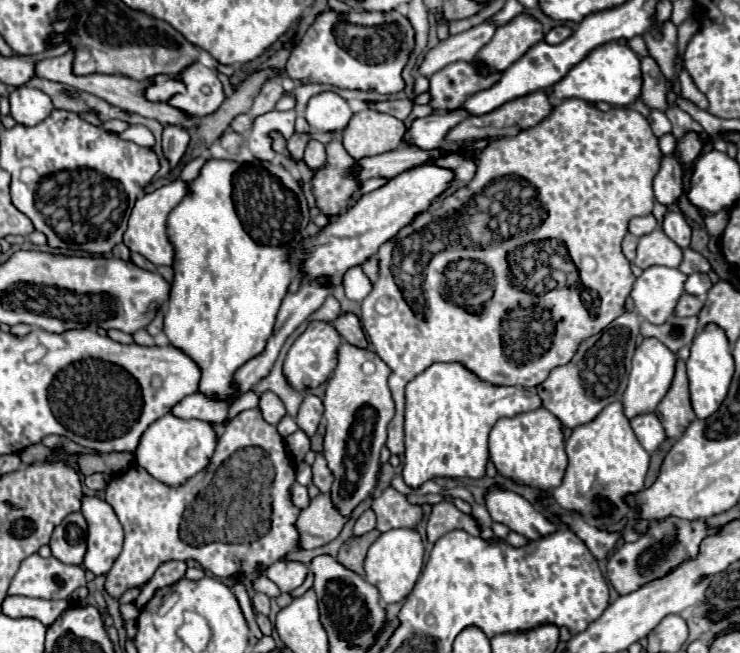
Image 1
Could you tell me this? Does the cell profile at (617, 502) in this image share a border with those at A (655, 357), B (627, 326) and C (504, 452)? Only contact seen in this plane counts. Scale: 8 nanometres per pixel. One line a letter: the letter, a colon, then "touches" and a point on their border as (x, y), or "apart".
A: touches (623, 410)
B: touches (597, 415)
C: touches (565, 469)

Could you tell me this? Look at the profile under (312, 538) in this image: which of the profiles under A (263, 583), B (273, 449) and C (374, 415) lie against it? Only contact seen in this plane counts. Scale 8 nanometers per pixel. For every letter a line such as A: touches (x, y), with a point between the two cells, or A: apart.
A: apart
B: touches (297, 529)
C: touches (334, 507)

